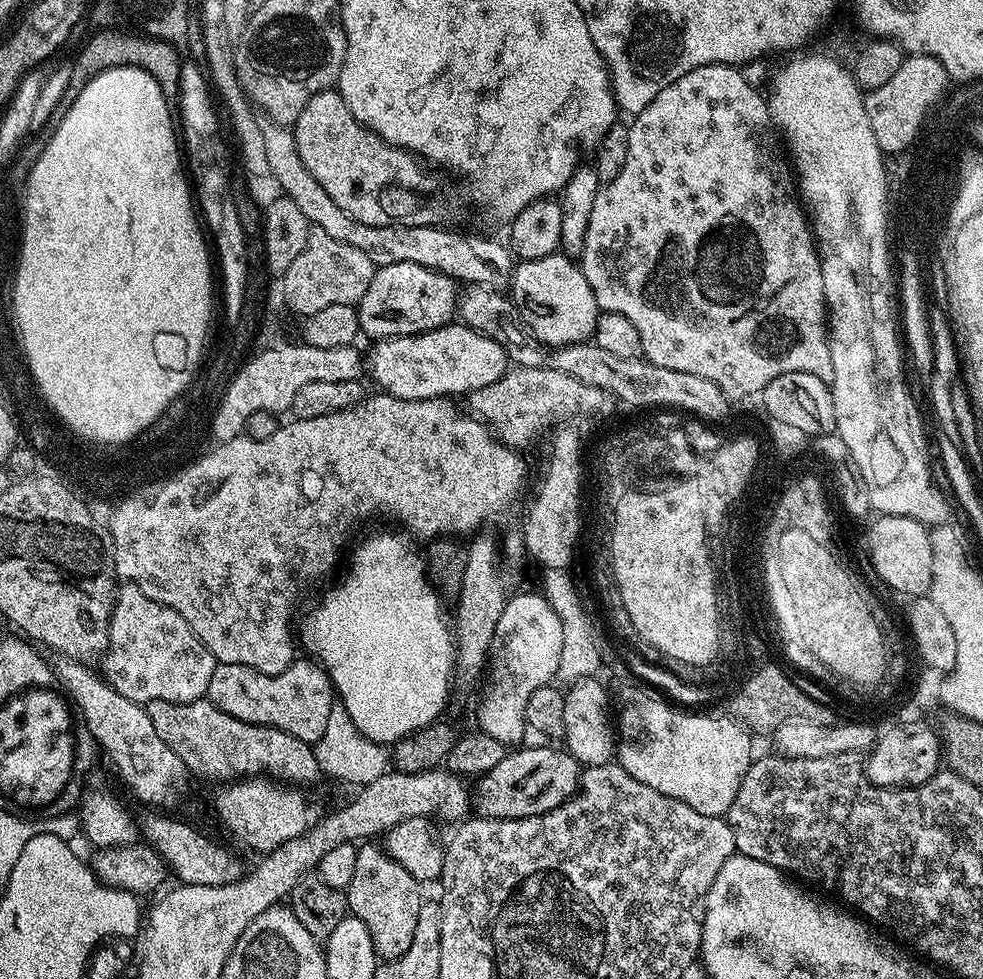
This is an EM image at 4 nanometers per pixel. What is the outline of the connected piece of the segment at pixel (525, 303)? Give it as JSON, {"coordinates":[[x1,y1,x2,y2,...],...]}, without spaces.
{"coordinates":[[567,255,520,260,512,270,510,299,524,327,549,348,582,344,595,337,600,307,590,290,590,282,586,282,583,267]]}

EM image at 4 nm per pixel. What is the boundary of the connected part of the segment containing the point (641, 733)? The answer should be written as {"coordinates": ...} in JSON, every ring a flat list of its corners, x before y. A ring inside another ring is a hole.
{"coordinates":[[622,681,620,683,613,683,610,688,610,708,614,713,614,735,616,737,614,760,615,763,622,766,622,770,626,770,626,774,630,774,630,778,638,778,638,782,642,782,642,786,650,786,650,790,658,790,658,794,666,794,666,798,674,798,678,802,686,802,686,806,690,806,690,810,698,810,698,814,724,816,728,813,730,806,734,802,734,794,738,794,738,786,742,786,742,778,749,766,752,765,754,759,754,753,752,753,753,737,749,735,743,726,723,714,703,716,700,713,703,711,700,710,681,710,679,707,669,703,659,691,653,690,651,687,645,686,640,682]]}

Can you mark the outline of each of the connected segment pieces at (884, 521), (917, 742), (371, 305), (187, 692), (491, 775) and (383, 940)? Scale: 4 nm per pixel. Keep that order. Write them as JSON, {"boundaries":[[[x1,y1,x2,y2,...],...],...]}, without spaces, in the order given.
{"boundaries":[[[877,515,868,532,872,568,884,584,907,598,923,597,932,587,934,554,930,554,930,531,922,522,905,516]],[[904,722,899,726,892,726,889,732,881,731,875,744,872,745,866,756,866,771,868,781,882,788,917,788,925,784,936,775,942,764,942,745,935,727,927,728,917,722]],[[398,262,377,267,358,305,360,331,373,341,391,340,394,336,416,336,419,332,429,332,444,324,453,323,457,315,457,281,451,280,441,272,430,270,426,266,414,266,414,262]],[[124,582,116,593,116,607,112,609,112,618,108,622,108,651,102,657,102,676,109,686,118,690,122,698,130,698,135,704,148,705,151,700,185,704,207,697,210,678,216,669,217,660,204,643,196,637,194,630,178,614,178,610,170,610,170,606,162,606,154,602,138,586]],[[517,747,494,770,479,777,477,784,480,785,474,788,475,815,485,820,517,820,546,814,576,795,581,771,582,766,563,747]],[[364,842,356,849,357,864,354,865,354,878,346,889,348,910,357,916,370,930,374,950,381,961,393,960,414,942,414,926,418,926,418,910,422,903,421,885,398,862,388,857,388,853,376,842]]]}

